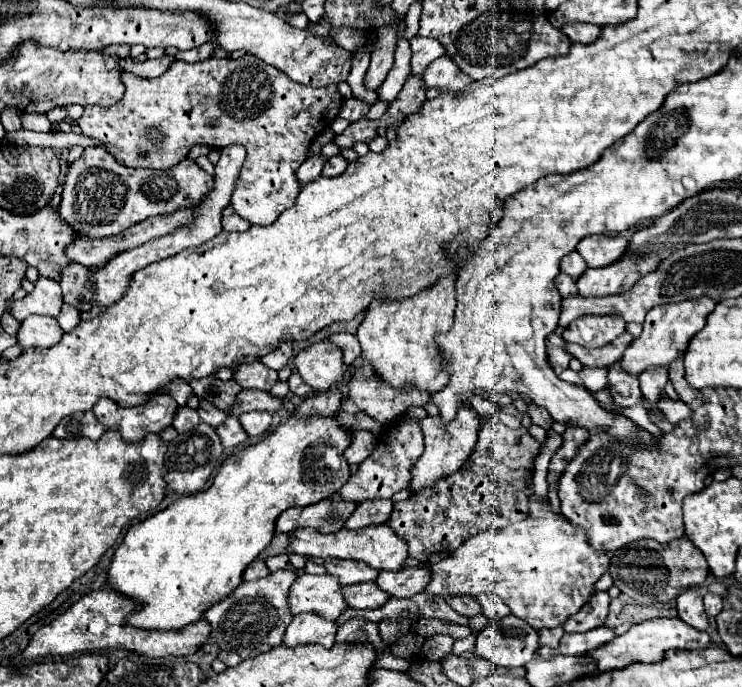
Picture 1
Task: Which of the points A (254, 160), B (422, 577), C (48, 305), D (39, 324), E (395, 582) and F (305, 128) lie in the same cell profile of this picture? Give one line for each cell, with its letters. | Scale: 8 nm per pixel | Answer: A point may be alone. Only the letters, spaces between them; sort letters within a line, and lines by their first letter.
A F
B E
C
D

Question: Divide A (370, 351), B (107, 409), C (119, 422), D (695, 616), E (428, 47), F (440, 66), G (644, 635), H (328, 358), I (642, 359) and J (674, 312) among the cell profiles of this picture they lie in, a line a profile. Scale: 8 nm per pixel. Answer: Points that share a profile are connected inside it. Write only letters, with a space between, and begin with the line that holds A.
A
B C
D
E
F
G
H
I J

